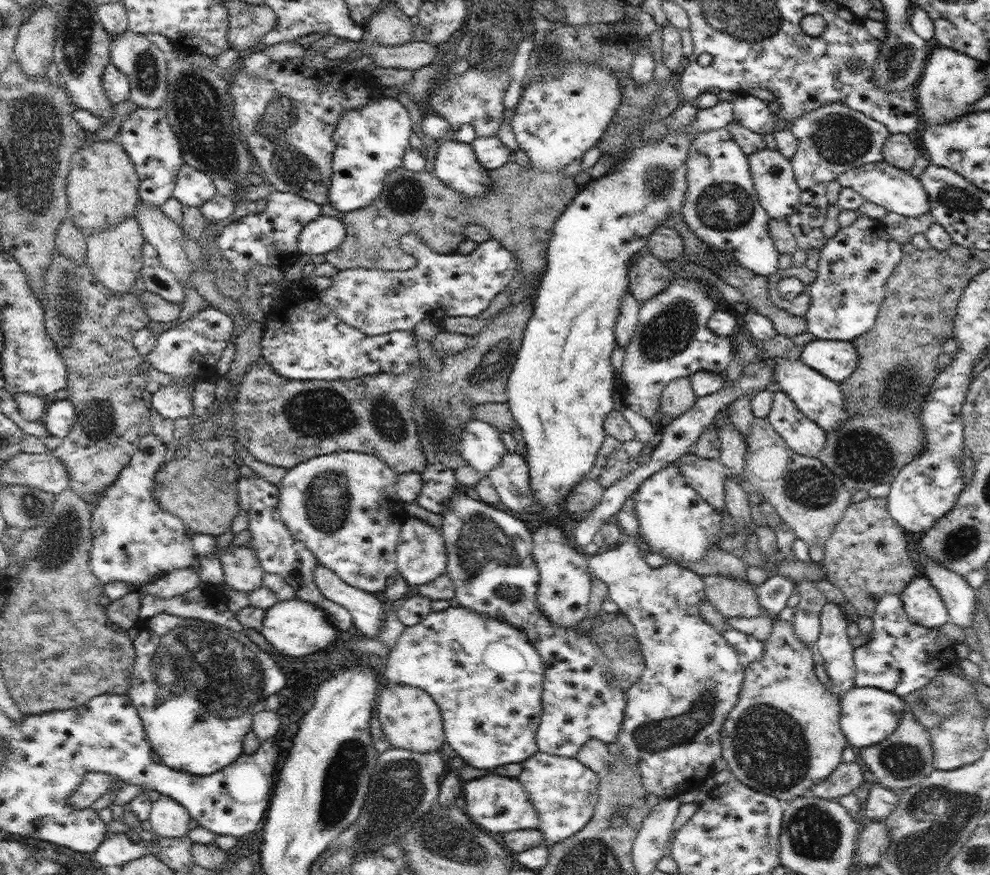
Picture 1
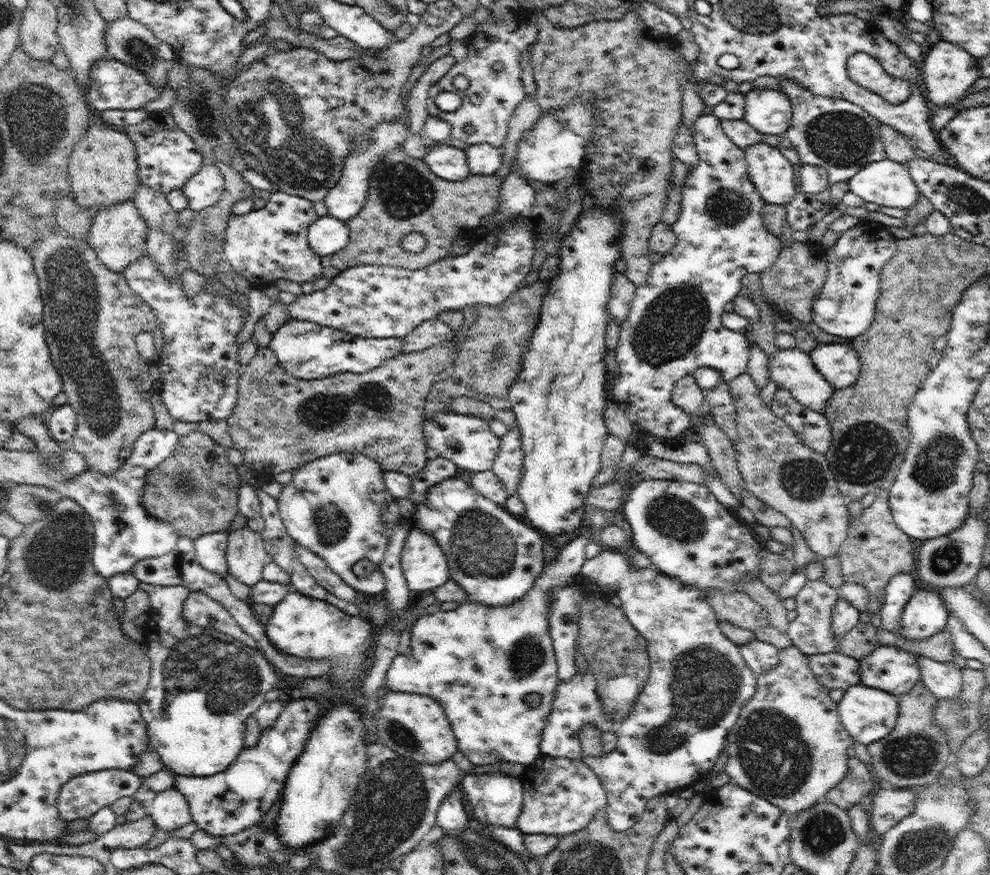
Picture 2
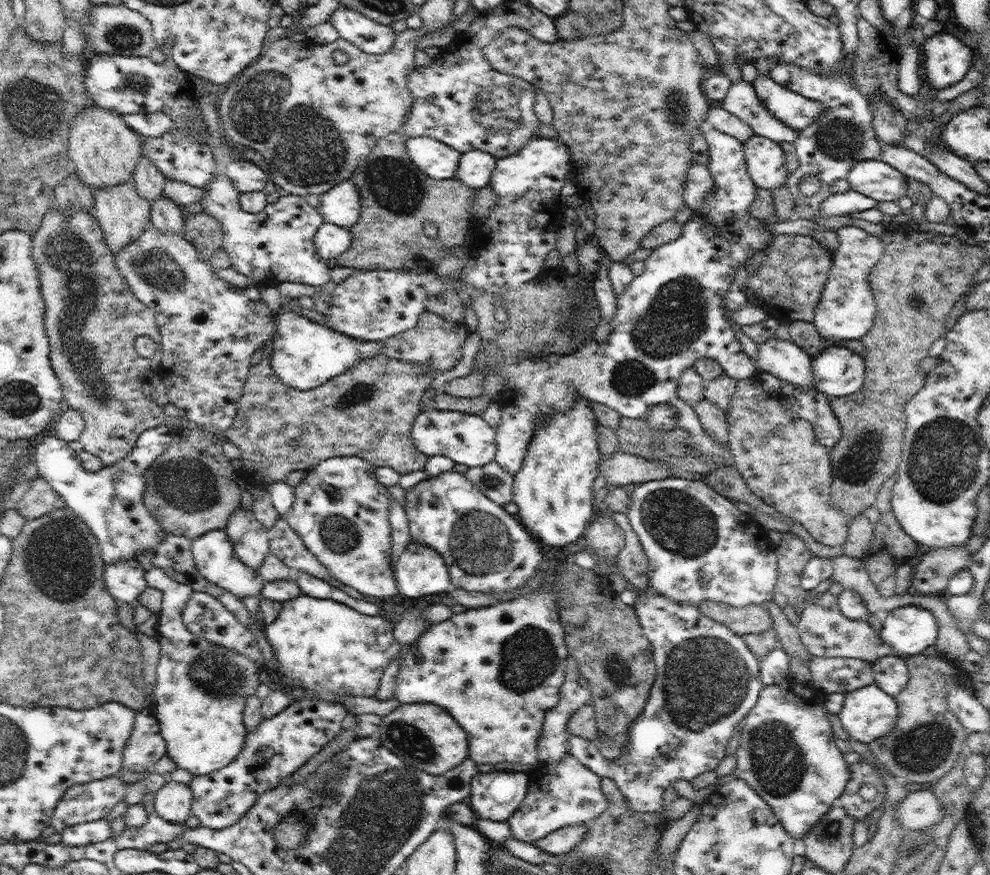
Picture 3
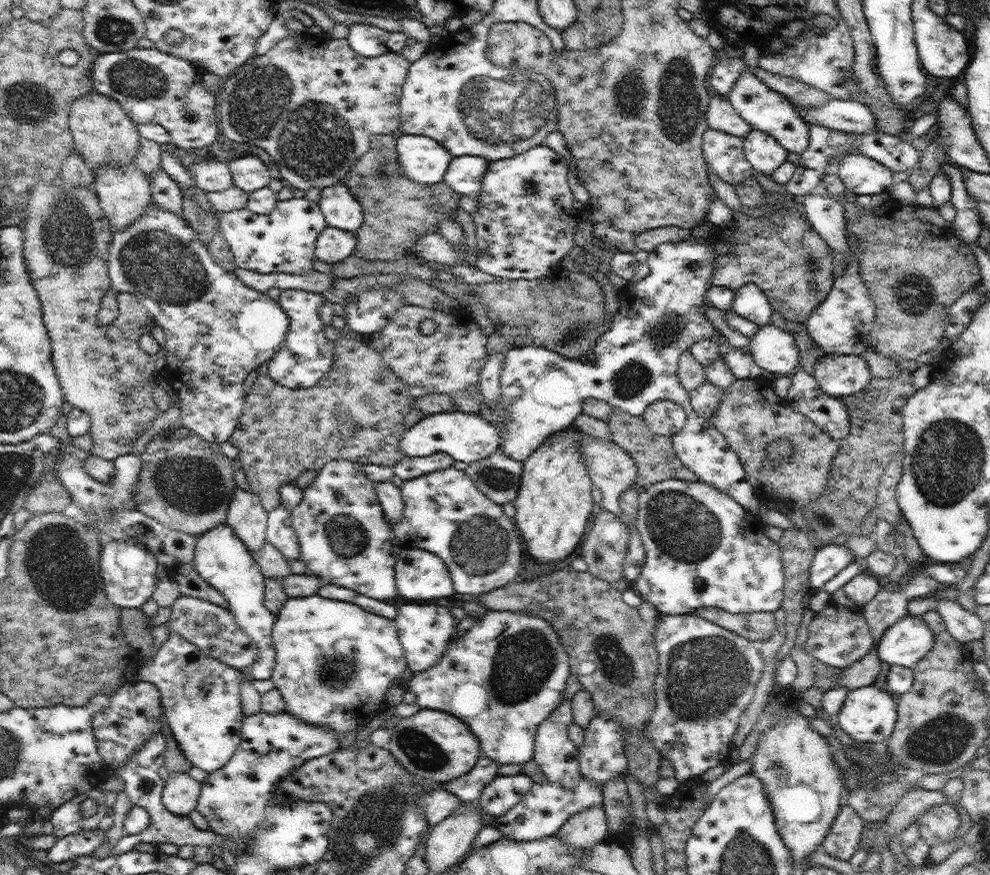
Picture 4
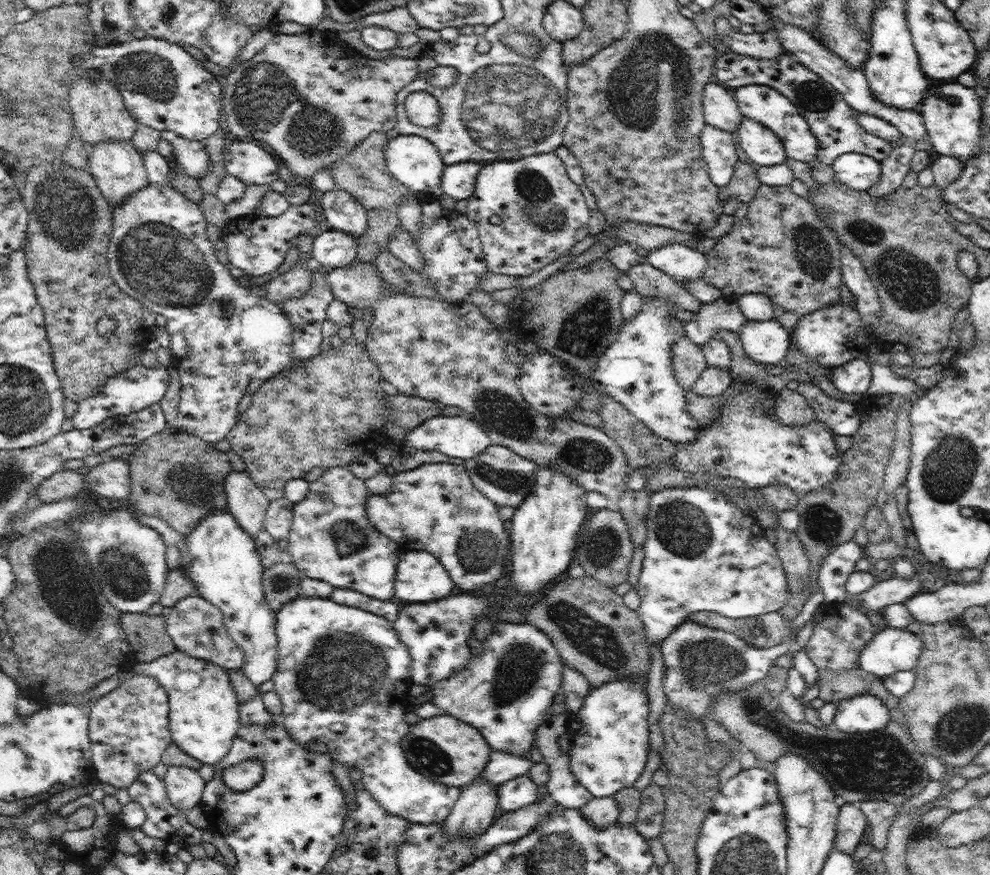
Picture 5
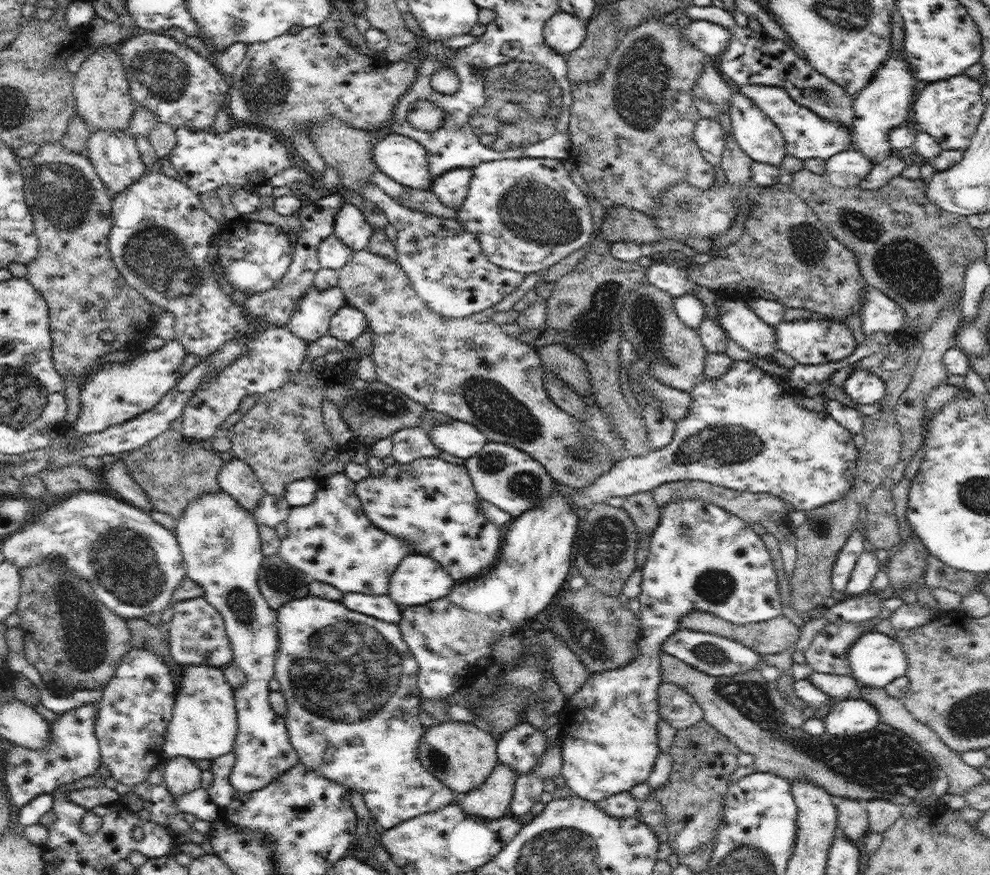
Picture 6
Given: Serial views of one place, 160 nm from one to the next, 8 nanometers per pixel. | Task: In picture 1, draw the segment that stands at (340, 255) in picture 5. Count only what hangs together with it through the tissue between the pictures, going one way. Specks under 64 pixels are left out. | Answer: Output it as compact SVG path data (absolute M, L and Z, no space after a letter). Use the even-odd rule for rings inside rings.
M322 214L304 226L298 237L298 248L304 254L326 254L338 248L345 236L346 229L340 217Z

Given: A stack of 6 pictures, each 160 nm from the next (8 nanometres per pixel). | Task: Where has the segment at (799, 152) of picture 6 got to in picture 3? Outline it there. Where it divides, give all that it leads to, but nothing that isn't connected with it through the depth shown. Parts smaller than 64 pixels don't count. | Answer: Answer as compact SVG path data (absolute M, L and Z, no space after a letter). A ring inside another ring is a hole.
M740 77L731 83L726 96L719 102L728 112L748 124L756 134L774 142L794 142L799 132L776 120L766 105L757 97L754 85Z

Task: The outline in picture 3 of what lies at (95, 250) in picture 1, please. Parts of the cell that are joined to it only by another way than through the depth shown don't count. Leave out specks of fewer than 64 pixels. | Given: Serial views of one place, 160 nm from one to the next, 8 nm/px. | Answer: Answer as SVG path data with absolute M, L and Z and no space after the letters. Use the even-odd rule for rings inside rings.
M134 178L116 186L100 187L94 197L95 203L90 213L97 218L106 244L115 256L117 252L120 252L128 243L134 242L144 232L146 223L150 221L151 202L138 194Z

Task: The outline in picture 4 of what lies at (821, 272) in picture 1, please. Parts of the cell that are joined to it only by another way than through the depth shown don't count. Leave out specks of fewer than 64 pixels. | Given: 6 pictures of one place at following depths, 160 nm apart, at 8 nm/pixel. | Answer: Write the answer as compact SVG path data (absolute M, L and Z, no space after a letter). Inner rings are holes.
M847 230L847 243L851 258L846 260L846 272L835 278L828 296L810 313L805 323L808 335L820 346L825 355L863 355L870 348L867 339L872 331L875 319L875 304L859 271L857 238Z

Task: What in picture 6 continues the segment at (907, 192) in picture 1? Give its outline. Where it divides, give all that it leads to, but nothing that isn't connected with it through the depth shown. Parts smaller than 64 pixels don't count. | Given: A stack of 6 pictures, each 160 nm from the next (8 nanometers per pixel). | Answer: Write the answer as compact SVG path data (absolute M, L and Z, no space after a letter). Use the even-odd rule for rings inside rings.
M850 148L825 160L825 175L837 187L853 187L864 180L874 164L856 148Z

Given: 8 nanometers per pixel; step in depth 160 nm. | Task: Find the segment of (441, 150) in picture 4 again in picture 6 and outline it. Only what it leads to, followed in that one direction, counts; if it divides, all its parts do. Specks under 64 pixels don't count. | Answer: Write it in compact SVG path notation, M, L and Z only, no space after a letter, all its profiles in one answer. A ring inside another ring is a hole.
M392 133L376 142L372 154L375 165L392 180L405 187L430 190L427 152L420 142Z

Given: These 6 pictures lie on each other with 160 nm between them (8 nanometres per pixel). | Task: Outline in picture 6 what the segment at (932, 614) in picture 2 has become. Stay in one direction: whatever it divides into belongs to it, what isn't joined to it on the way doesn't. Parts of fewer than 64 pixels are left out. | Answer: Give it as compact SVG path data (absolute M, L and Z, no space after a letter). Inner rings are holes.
M866 631L847 652L851 675L859 684L882 688L907 671L907 658L898 639Z

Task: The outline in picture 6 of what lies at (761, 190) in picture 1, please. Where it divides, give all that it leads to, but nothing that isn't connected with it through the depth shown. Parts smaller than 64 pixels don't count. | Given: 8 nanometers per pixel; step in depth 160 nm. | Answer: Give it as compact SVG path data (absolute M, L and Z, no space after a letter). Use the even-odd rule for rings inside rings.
M740 91L731 96L729 113L733 138L740 148L753 161L780 165L787 155L785 138L771 118Z

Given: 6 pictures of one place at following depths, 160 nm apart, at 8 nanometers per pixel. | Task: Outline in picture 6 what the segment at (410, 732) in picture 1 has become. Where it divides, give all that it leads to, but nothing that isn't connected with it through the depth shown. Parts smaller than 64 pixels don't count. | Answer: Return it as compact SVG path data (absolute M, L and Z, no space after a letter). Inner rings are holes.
M450 720L425 729L418 745L418 758L428 772L461 796L482 786L499 765L497 741L494 735L474 723Z

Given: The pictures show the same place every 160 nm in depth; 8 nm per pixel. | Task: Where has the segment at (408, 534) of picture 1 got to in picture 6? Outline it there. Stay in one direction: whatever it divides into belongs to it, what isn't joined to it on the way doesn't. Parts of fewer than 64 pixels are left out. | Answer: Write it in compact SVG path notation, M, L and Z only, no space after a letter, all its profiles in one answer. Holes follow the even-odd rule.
M413 552L403 558L388 584L387 595L403 607L446 596L454 586L454 580L438 561Z

